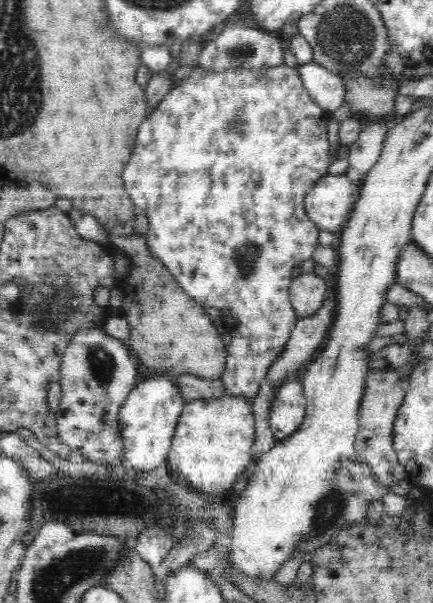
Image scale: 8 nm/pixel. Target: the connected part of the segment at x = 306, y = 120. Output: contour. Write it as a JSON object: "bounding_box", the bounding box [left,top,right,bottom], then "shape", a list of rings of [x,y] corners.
{"bounding_box":[124,63,331,399],"shape":[[[284,63],[277,67],[254,70],[229,70],[216,72],[196,67],[188,78],[177,81],[164,99],[153,109],[152,115],[140,125],[138,143],[132,151],[130,161],[124,167],[124,187],[130,193],[131,200],[138,209],[144,209],[149,229],[144,235],[148,250],[170,273],[182,290],[205,308],[216,308],[222,313],[223,323],[232,335],[232,343],[227,346],[226,367],[220,379],[224,382],[226,393],[233,396],[256,399],[256,392],[268,373],[271,363],[285,350],[290,335],[299,317],[290,302],[290,286],[300,266],[306,259],[313,257],[318,243],[318,226],[307,216],[305,195],[314,184],[328,174],[331,164],[328,155],[328,113],[311,98],[304,89],[299,67],[290,68]]]}

